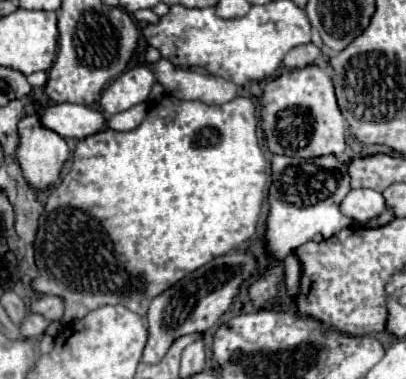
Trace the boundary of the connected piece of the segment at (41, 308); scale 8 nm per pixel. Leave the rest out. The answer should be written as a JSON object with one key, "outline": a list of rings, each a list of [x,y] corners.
{"outline":[[[44,295],[38,297],[32,305],[30,305],[32,313],[40,313],[44,319],[48,321],[56,321],[62,319],[64,313],[64,301],[60,297],[52,297],[52,295]]]}

